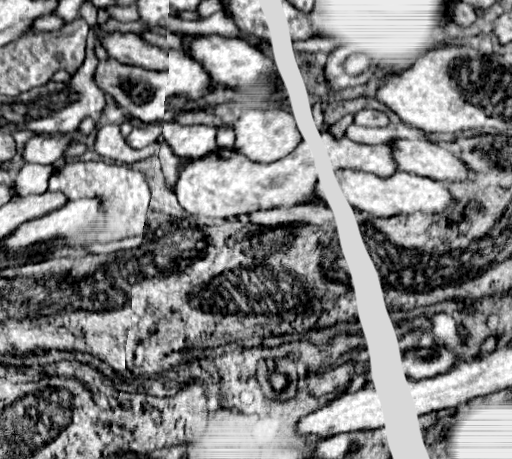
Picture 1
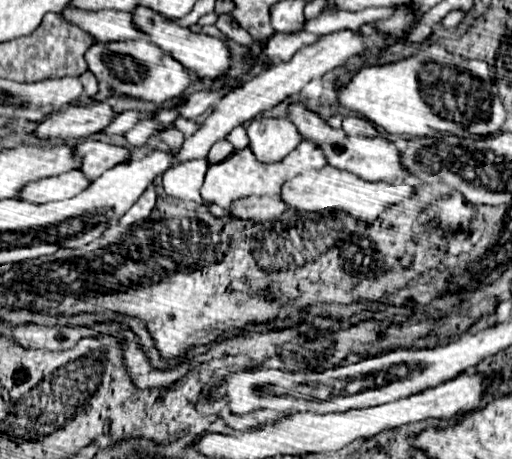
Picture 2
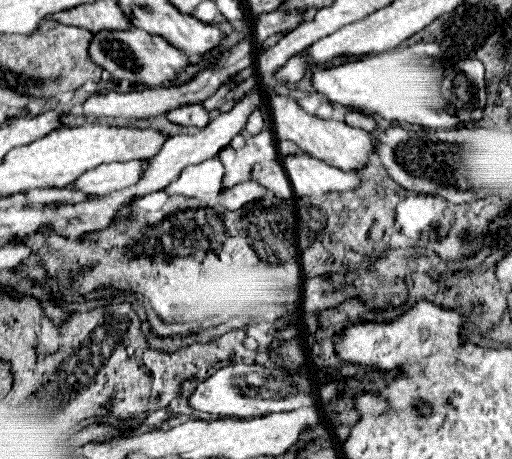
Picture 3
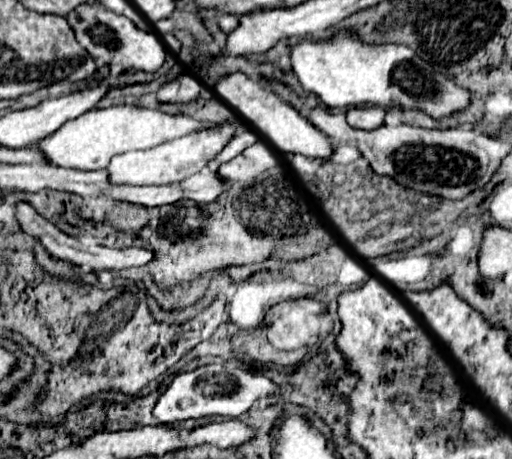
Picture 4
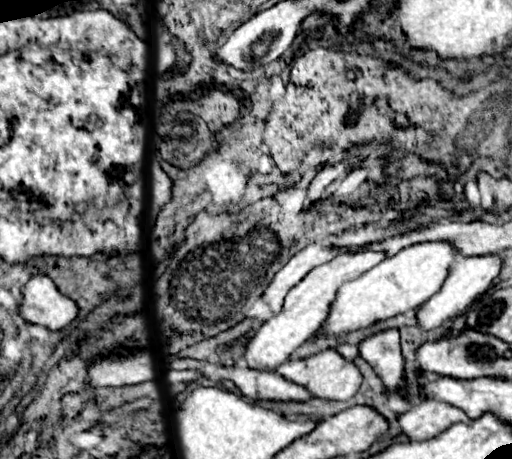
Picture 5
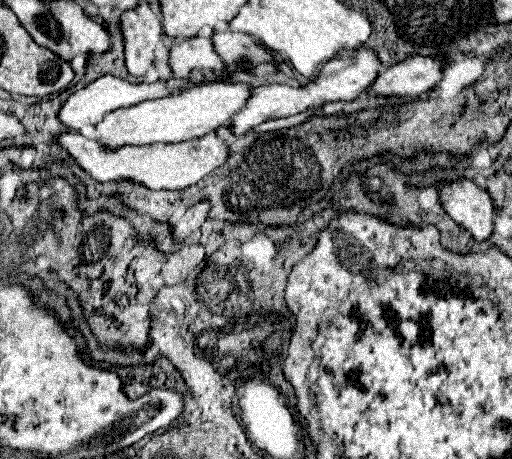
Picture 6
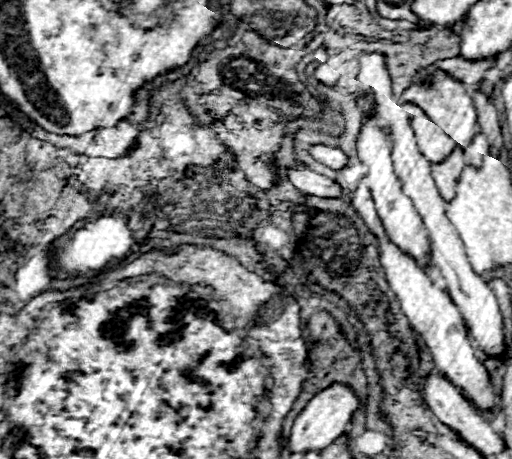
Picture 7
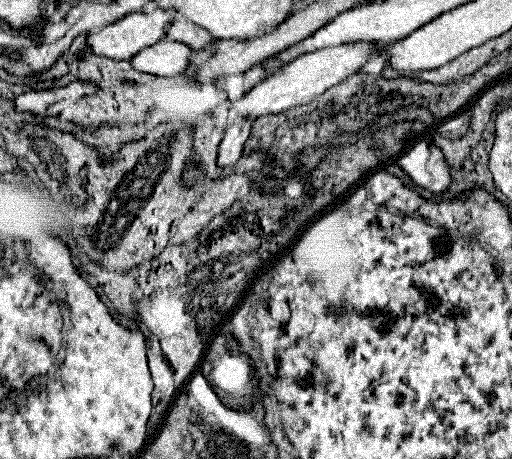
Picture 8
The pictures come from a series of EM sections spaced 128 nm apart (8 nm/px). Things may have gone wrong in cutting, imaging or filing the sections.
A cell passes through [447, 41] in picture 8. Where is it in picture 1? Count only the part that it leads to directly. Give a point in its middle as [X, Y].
[0, 224]

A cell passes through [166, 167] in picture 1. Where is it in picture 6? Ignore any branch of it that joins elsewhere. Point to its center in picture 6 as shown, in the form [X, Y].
[141, 30]

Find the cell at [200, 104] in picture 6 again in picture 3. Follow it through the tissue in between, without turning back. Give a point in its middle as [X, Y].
[54, 162]

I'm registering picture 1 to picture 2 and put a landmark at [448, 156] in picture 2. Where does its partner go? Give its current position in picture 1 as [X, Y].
[469, 140]

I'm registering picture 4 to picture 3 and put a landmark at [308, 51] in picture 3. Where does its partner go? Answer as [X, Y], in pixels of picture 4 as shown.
[319, 52]

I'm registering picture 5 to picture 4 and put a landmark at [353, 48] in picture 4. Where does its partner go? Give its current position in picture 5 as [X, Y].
[190, 441]

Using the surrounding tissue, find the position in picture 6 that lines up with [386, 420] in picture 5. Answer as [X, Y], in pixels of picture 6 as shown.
[177, 5]

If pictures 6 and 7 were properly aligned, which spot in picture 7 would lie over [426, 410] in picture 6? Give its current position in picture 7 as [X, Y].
[98, 418]

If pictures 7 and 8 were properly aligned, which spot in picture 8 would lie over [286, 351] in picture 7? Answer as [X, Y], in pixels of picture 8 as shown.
[363, 206]

